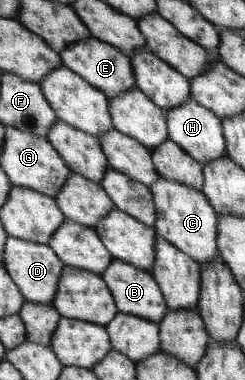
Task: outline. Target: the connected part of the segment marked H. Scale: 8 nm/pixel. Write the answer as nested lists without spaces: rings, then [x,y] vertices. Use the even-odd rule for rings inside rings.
[[[189,97],[182,105],[174,105],[165,110],[167,139],[184,150],[196,163],[204,164],[206,161],[225,156],[225,143],[221,121],[208,109],[200,107]]]

